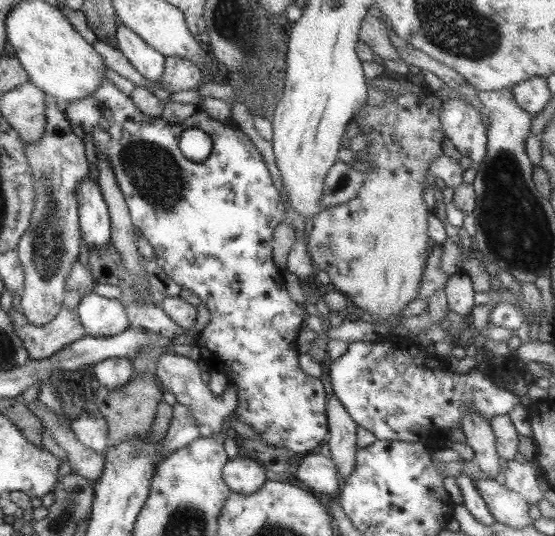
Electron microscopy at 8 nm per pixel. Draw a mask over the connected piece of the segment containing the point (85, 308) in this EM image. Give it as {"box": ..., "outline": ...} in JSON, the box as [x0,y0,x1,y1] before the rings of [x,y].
{"box":[76,291,128,337],"outline":[[[92,291],[79,298],[76,312],[84,333],[93,337],[109,337],[128,326],[121,300],[99,297]]]}

